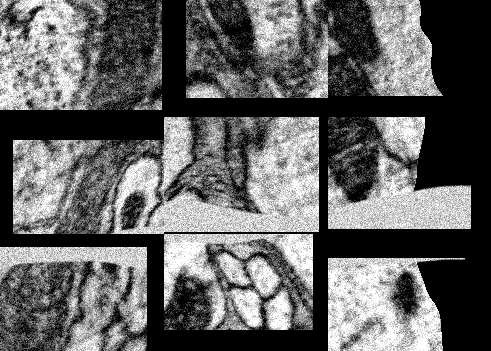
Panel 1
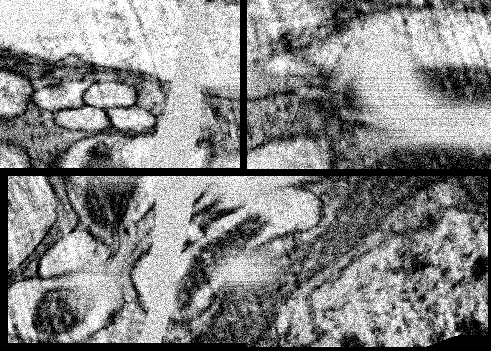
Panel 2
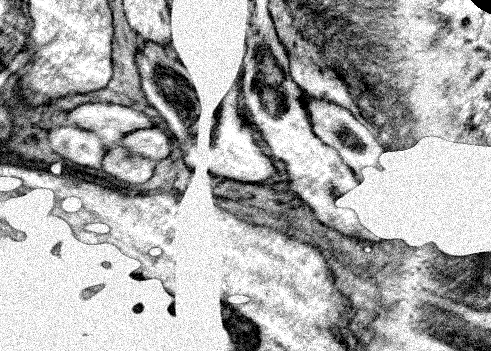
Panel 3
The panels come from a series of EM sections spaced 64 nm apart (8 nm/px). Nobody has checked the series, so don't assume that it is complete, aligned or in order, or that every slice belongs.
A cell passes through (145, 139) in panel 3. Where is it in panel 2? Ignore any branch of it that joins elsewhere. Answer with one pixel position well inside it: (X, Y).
(134, 120)

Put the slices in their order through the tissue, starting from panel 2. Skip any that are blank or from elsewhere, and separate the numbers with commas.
2, 1, 3

